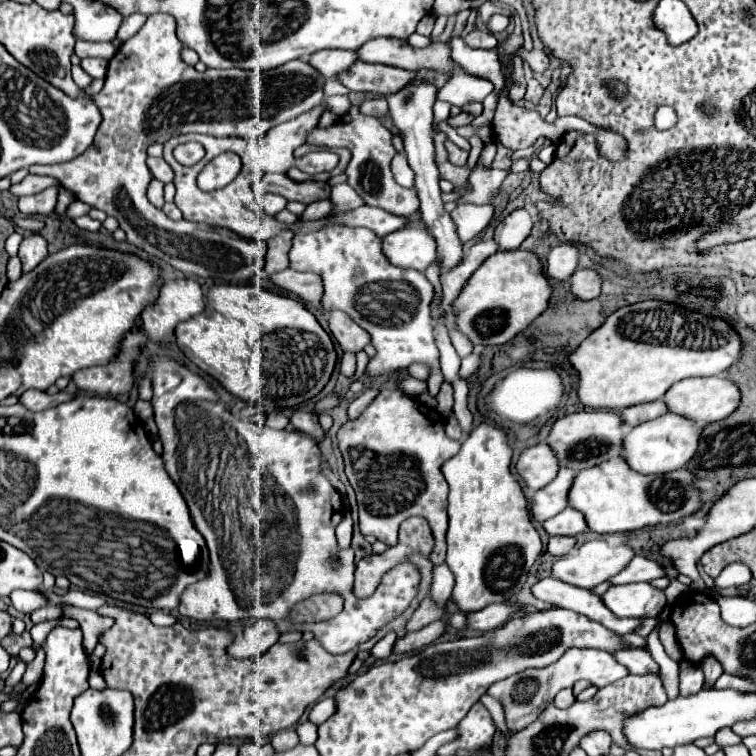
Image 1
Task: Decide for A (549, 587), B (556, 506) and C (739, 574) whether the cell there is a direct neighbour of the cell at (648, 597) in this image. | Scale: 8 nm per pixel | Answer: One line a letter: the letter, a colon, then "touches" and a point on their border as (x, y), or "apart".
A: touches (614, 613)
B: apart
C: apart

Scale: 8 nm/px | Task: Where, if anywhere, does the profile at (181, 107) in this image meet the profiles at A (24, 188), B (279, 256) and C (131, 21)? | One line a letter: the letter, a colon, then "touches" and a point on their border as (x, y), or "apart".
A: touches (46, 175)
B: touches (266, 255)
C: touches (136, 32)

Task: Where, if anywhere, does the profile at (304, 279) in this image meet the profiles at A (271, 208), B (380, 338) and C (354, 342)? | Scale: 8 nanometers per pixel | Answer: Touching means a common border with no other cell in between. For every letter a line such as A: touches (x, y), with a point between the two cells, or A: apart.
A: apart
B: touches (314, 272)
C: apart

